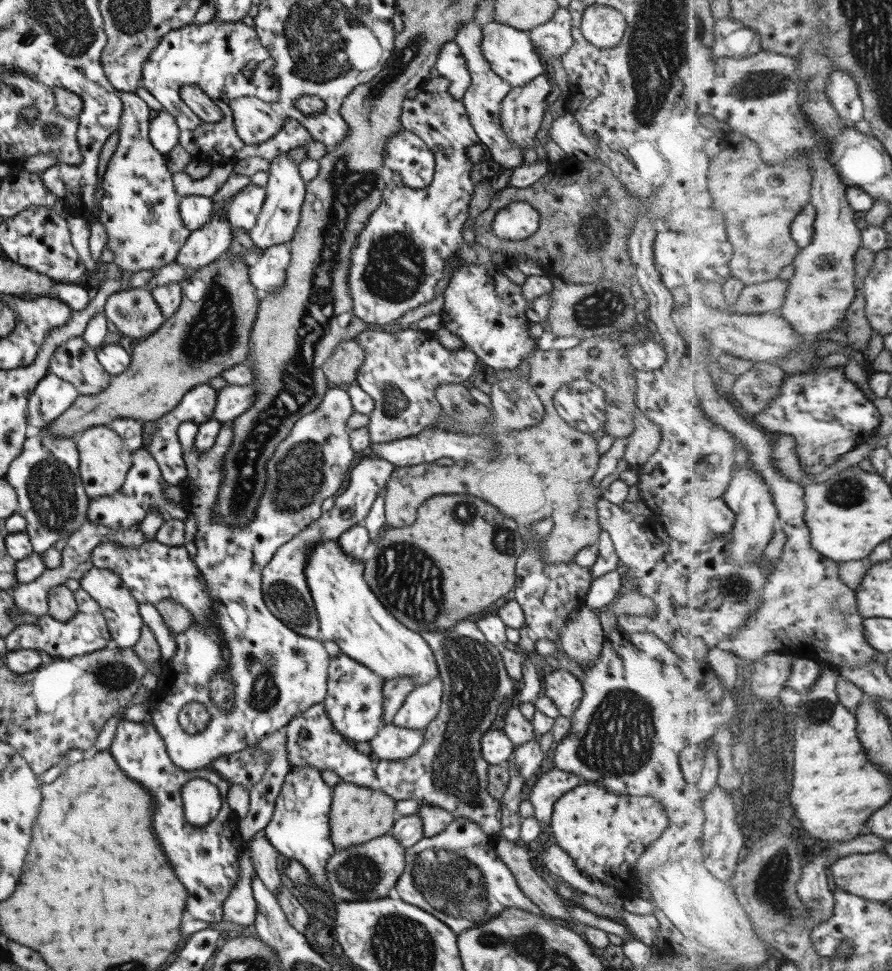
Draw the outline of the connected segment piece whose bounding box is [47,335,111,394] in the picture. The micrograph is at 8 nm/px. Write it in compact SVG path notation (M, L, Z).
M72 336L51 355L47 370L70 382L78 394L101 392L111 375L97 362L96 349L87 347L80 336Z

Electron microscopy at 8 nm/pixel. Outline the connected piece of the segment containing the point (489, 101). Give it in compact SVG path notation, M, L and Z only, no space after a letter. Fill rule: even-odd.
M469 20L463 21L458 26L456 35L452 40L459 47L470 76L470 85L467 90L464 90L461 98L465 118L471 123L479 143L482 143L488 149L492 161L502 167L517 167L522 163L523 151L507 139L505 133L501 131L499 120L501 99L509 92L511 86L490 69L489 63L483 58L480 49L481 39L480 27L473 20Z

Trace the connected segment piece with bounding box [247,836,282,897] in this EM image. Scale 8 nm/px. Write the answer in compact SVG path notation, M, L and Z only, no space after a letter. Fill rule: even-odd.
M251 837L247 840L256 877L265 885L265 889L275 897L277 889L281 887L281 875L277 873L275 860L276 850L265 837Z

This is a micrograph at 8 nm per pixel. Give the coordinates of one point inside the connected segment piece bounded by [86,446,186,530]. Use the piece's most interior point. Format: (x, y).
(142, 489)

